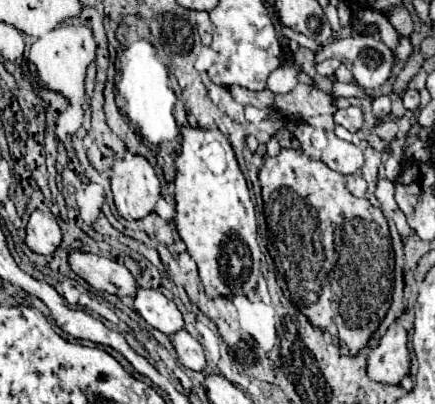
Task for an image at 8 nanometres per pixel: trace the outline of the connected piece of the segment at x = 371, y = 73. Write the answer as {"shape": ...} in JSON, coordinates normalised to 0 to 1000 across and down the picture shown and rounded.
{"shape":[[[821,87],[802,97],[779,97],[743,111],[724,136],[724,156],[775,141],[807,181],[816,200],[839,220],[867,220],[899,191],[908,156],[903,126],[857,87]]]}

